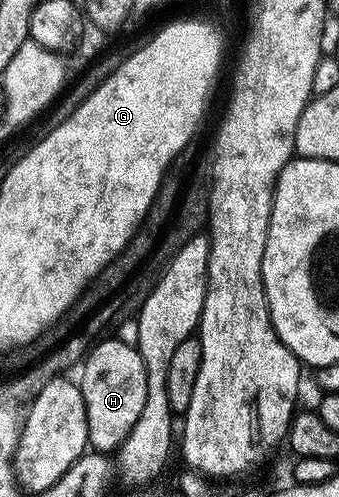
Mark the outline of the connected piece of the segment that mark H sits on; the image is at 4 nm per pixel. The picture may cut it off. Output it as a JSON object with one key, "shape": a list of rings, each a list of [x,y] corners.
{"shape":[[[119,339],[99,340],[82,361],[78,384],[86,407],[88,443],[95,452],[105,455],[119,450],[120,444],[134,431],[134,423],[146,407],[146,363],[136,346]]]}

